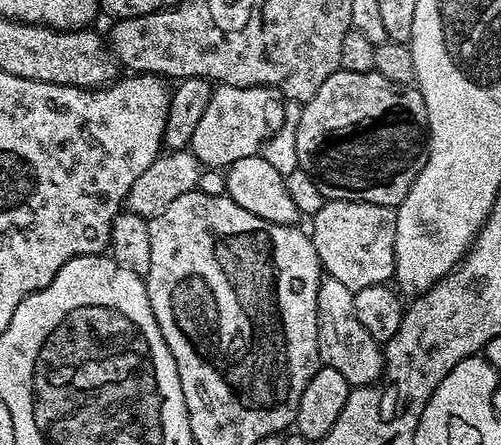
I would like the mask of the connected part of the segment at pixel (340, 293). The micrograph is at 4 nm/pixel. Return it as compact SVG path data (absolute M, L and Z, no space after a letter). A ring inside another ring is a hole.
M325 277L319 285L317 298L317 324L319 325L319 353L321 362L326 367L336 369L347 377L353 387L367 387L376 384L381 378L383 370L383 347L376 343L359 325L359 317L355 317L353 292L347 285Z

